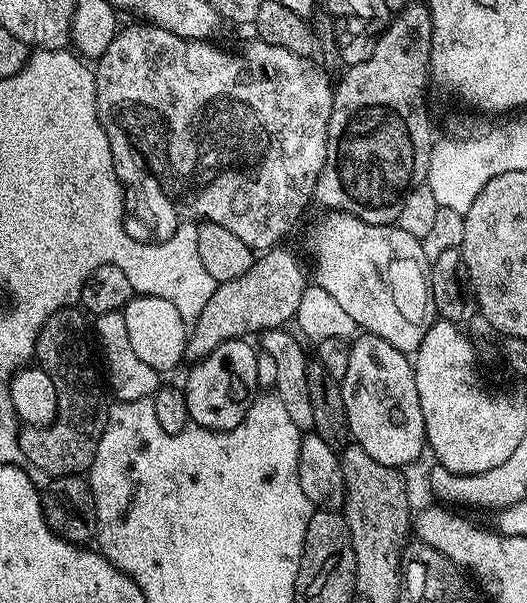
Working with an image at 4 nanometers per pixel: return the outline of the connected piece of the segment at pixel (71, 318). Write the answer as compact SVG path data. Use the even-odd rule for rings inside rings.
M76 307L58 310L50 315L50 319L46 319L36 340L34 361L39 368L46 371L46 375L50 375L50 379L54 379L58 411L49 425L21 428L18 432L18 447L24 461L37 474L45 473L45 478L48 479L87 474L88 468L94 463L102 431L106 431L110 401L106 396L97 362L96 365L92 362L94 349L90 344L90 325L89 322L88 325L84 322L83 316L85 314Z

